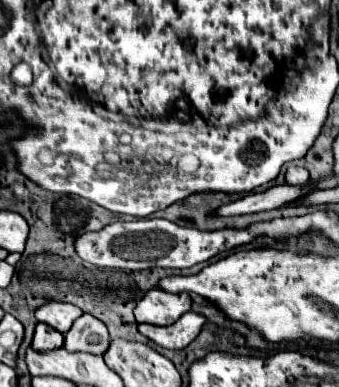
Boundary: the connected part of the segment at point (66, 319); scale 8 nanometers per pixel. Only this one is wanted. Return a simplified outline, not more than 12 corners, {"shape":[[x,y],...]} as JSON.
{"shape":[[49,301],[35,309],[37,321],[67,333],[83,311]]}

